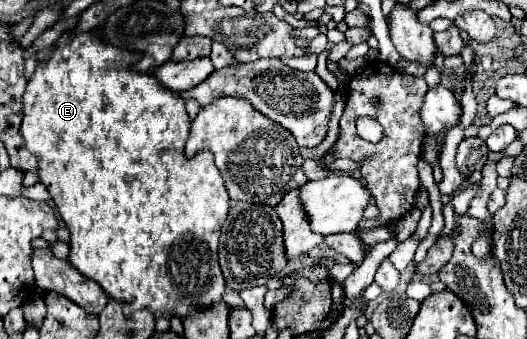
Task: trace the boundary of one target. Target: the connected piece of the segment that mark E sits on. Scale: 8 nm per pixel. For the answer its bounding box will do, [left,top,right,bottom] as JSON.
[21,30,229,318]

